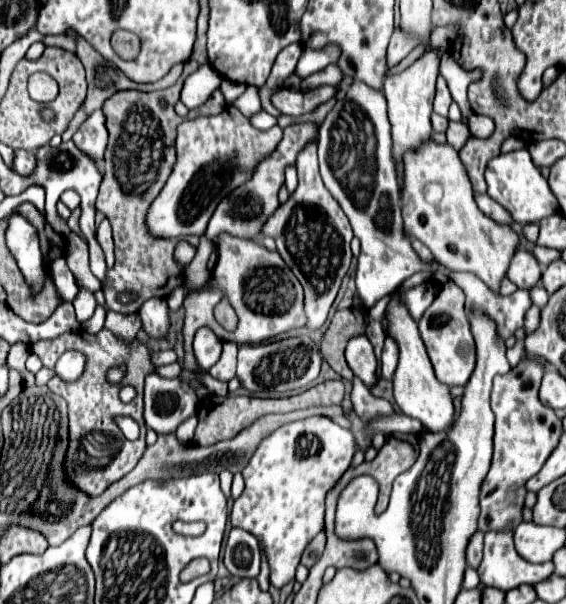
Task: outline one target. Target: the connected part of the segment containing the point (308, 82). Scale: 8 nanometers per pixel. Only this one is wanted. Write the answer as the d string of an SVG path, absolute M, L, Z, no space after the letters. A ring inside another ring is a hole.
M330 64L326 66L324 70L308 76L306 80L302 80L302 90L310 90L310 88L316 88L320 84L330 84L330 86L340 86L344 74L342 70L338 68L338 64Z

